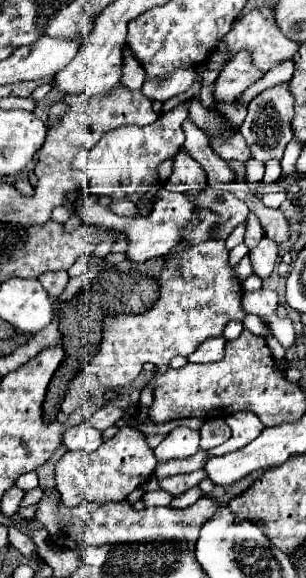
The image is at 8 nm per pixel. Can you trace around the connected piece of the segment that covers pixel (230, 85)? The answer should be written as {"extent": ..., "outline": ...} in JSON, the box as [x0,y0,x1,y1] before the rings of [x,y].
{"extent":[213,50,263,102],"outline":[[[239,50],[227,62],[227,66],[221,70],[219,78],[215,80],[213,96],[221,102],[233,102],[239,94],[243,94],[261,76],[263,76],[263,72],[253,66],[251,54],[247,50]]]}

